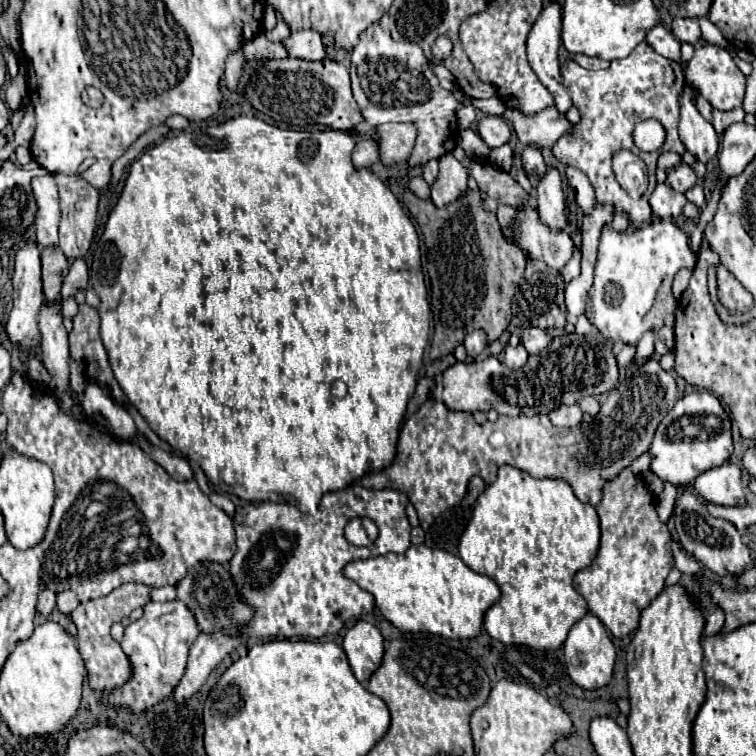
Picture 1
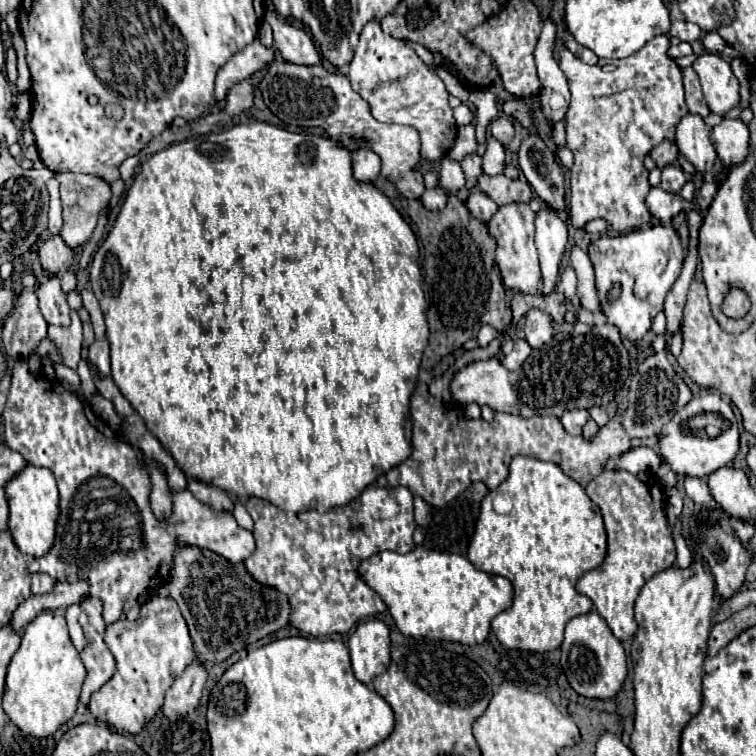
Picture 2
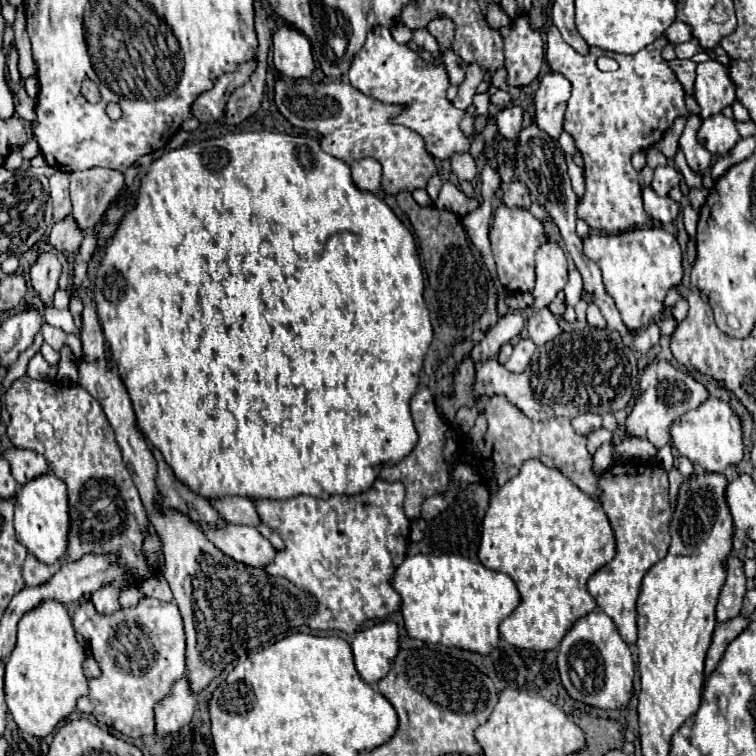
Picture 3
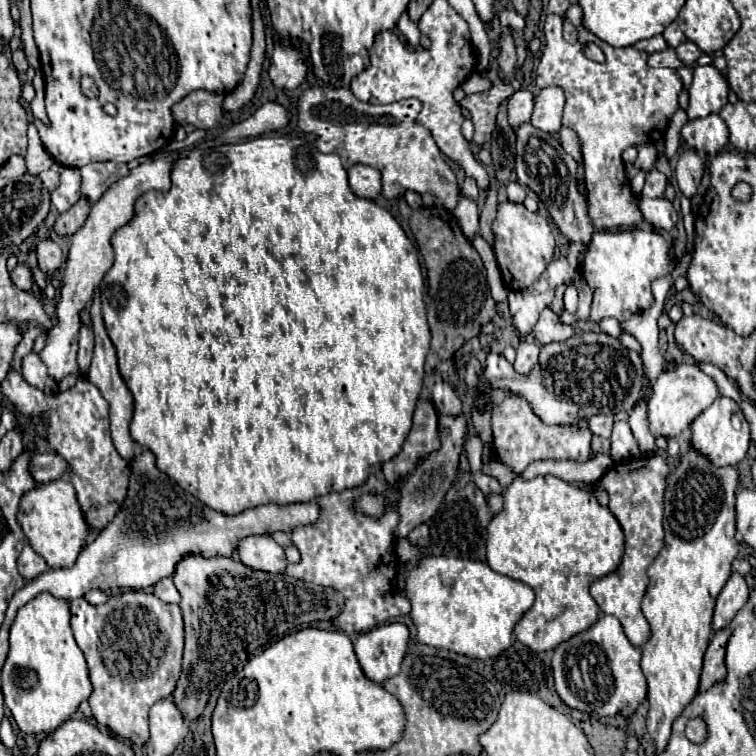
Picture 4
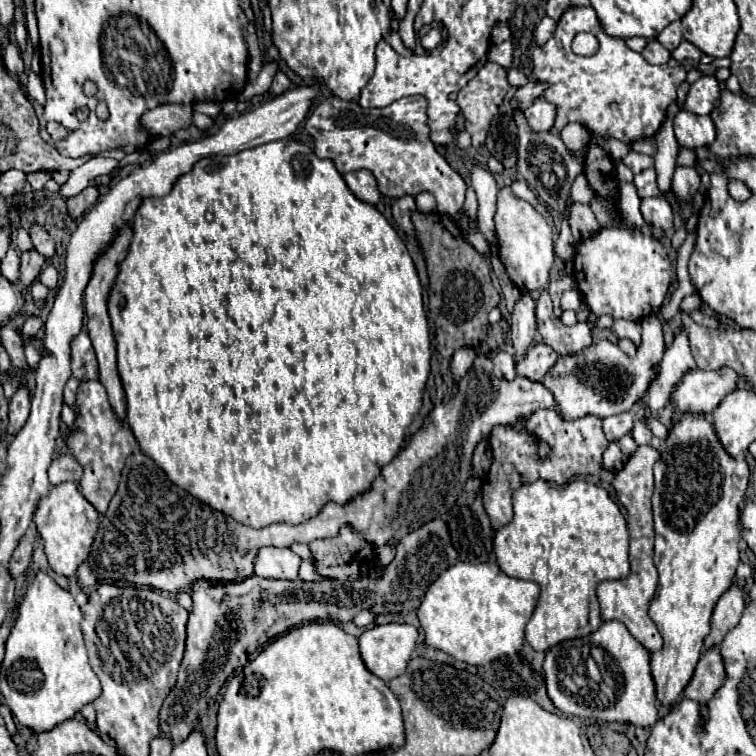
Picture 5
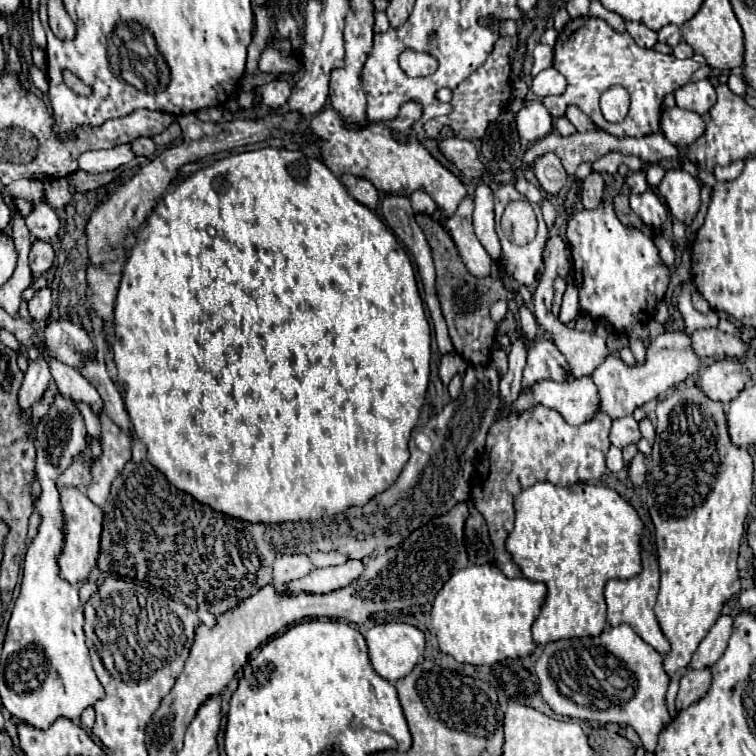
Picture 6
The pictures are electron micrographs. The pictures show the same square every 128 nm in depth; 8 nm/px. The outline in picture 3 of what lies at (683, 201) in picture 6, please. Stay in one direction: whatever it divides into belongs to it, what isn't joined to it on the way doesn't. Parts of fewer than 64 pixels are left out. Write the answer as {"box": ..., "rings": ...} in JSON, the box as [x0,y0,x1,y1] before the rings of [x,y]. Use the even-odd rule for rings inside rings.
{"box":[680,116,712,240],"rings":[[[690,116],[684,126],[684,132],[680,136],[680,148],[688,160],[688,166],[696,174],[704,174],[712,166],[712,154],[696,138],[700,124],[702,124],[702,120],[698,116]],[[686,206],[686,210],[684,210],[684,226],[686,226],[686,232],[688,232],[688,236],[692,240],[696,236],[696,222],[698,222],[698,212],[692,210],[692,206]]]}

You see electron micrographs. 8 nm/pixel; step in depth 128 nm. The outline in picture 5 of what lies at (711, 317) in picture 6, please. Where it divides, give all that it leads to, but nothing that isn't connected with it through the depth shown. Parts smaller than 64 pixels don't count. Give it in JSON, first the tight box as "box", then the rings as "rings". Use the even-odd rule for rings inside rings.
{"box":[650,332,698,418],"rings":[[[680,332],[680,336],[674,338],[672,346],[664,352],[664,358],[660,362],[660,376],[658,380],[650,386],[650,410],[652,410],[652,416],[656,418],[656,414],[664,408],[666,404],[666,398],[670,394],[670,390],[676,386],[676,382],[684,376],[684,372],[688,370],[698,370],[696,366],[696,360],[690,352],[690,346],[688,346],[688,338],[684,332]]]}

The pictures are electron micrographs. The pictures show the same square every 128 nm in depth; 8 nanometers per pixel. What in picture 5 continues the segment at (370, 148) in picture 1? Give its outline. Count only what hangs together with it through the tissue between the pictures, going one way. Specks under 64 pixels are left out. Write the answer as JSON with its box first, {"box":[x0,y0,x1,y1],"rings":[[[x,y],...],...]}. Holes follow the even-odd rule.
{"box":[344,170,380,204],"rings":[[[356,170],[356,172],[348,172],[344,174],[344,180],[348,184],[348,188],[354,192],[356,198],[368,202],[368,204],[376,204],[380,198],[378,192],[378,184],[372,172],[368,170]]]}

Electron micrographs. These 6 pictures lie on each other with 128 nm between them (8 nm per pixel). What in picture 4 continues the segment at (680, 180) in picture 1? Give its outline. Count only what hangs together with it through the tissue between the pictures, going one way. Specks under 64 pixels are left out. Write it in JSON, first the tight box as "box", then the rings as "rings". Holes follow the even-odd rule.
{"box":[644,168,670,198],"rings":[[[652,168],[648,178],[646,178],[646,184],[644,184],[644,196],[652,196],[652,198],[658,198],[658,196],[664,196],[664,190],[666,186],[670,184],[668,176],[662,174],[660,170]]]}

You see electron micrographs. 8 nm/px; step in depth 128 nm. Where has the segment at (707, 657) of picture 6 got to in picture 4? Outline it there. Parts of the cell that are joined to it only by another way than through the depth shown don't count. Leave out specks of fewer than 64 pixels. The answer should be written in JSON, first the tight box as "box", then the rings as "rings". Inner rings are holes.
{"box":[714,572,748,630],"rings":[[[732,572],[732,576],[728,578],[726,586],[722,588],[718,600],[716,600],[716,608],[714,608],[714,630],[726,628],[730,624],[730,620],[738,614],[738,610],[746,604],[748,600],[748,586],[744,576],[740,576],[738,572]]]}

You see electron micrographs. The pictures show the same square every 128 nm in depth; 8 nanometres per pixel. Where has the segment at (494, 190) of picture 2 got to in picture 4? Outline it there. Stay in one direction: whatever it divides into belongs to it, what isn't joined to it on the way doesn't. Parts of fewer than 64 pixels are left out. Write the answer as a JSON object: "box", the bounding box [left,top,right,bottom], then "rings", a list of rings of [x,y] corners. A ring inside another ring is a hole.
{"box":[506,182,526,204],"rings":[[[508,182],[506,184],[506,194],[508,194],[508,200],[514,202],[514,204],[522,204],[524,198],[526,198],[526,190],[518,182]]]}

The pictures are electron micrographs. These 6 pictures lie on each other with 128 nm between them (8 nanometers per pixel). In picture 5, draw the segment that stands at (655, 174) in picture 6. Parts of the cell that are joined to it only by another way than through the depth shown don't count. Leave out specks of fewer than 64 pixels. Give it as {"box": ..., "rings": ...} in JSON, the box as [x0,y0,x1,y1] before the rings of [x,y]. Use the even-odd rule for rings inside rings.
{"box":[654,102,678,194],"rings":[[[674,102],[668,108],[668,116],[660,128],[660,132],[654,136],[658,142],[658,152],[656,152],[656,174],[658,174],[658,188],[662,194],[670,192],[670,184],[672,184],[672,174],[676,170],[676,158],[678,158],[678,142],[672,130],[672,120],[678,112],[678,104]]]}

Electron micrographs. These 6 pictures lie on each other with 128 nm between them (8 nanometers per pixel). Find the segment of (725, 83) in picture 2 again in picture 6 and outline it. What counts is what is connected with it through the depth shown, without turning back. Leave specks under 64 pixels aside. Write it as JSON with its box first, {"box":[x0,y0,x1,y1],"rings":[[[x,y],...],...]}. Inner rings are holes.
{"box":[674,80,716,114],"rings":[[[700,80],[700,82],[684,84],[680,90],[676,90],[674,96],[680,108],[706,114],[716,102],[716,88],[710,84],[710,80]]]}

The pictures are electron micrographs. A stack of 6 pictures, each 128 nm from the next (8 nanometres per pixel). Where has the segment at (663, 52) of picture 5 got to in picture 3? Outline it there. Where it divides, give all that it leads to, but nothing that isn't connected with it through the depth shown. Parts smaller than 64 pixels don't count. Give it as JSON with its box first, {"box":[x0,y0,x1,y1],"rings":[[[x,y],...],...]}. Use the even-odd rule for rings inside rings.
{"box":[668,60,696,96],"rings":[[[672,60],[668,62],[672,64],[672,70],[676,72],[676,78],[680,80],[680,84],[684,86],[688,96],[694,96],[694,80],[696,80],[696,64],[692,60]]]}

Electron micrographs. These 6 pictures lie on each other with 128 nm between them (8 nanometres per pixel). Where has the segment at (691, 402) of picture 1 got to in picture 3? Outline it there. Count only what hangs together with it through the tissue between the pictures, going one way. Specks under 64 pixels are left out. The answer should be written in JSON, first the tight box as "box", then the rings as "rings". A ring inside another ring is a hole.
{"box":[670,398,744,472],"rings":[[[720,398],[704,400],[696,410],[682,414],[670,428],[672,446],[680,456],[686,456],[692,464],[698,464],[706,472],[722,472],[730,464],[738,464],[744,456],[740,418],[734,414],[728,402]]]}

